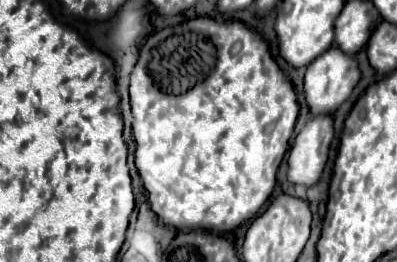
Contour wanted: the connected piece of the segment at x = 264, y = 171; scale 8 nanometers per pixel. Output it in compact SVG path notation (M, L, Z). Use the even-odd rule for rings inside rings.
M210 18L188 20L180 30L162 30L148 38L140 50L140 60L130 74L130 108L132 108L132 134L136 140L136 168L142 178L142 184L148 192L148 202L152 212L166 224L176 230L198 230L226 234L248 222L260 212L276 188L276 172L288 150L290 136L294 132L294 122L298 118L298 100L290 80L284 76L280 66L270 58L266 42L246 28L242 22L216 22Z

